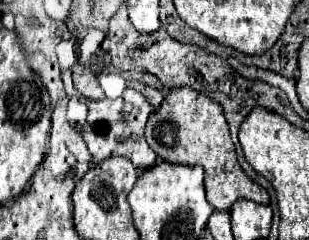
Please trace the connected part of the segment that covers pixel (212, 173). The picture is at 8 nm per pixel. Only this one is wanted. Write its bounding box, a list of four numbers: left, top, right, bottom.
[145,86,269,210]

